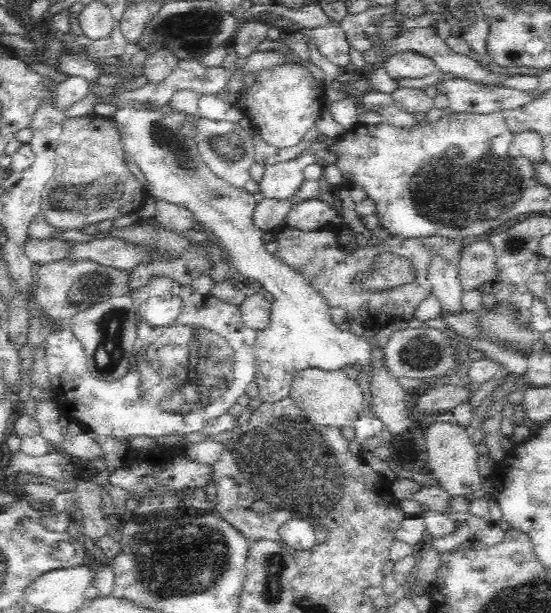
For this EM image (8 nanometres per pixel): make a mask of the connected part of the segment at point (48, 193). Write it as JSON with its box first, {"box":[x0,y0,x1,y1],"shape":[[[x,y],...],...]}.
{"box":[40,113,151,230],"shape":[[[92,113],[65,119],[55,154],[53,176],[41,193],[40,212],[58,230],[80,230],[95,221],[138,213],[151,196],[124,161],[123,138],[112,116]]]}

